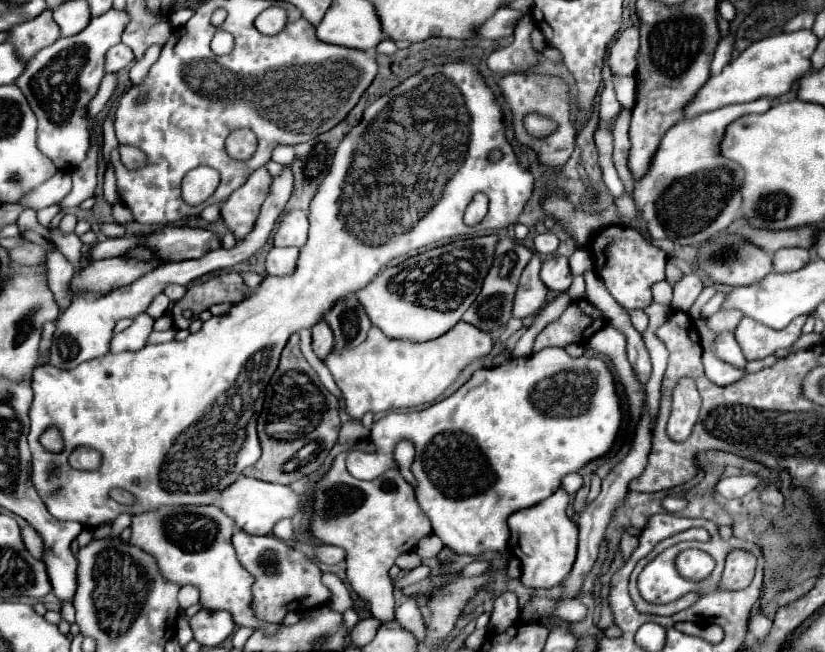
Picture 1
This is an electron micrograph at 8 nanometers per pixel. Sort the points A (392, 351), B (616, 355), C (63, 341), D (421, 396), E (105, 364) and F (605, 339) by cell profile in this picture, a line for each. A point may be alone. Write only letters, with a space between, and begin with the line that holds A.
A D
B F
C
E

